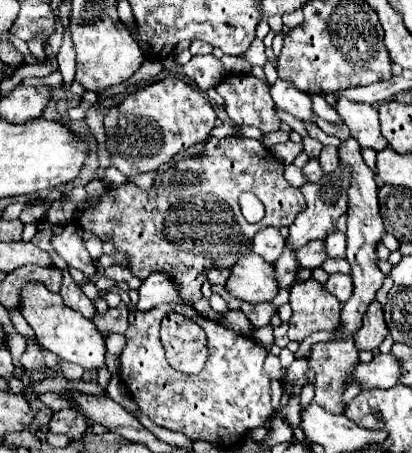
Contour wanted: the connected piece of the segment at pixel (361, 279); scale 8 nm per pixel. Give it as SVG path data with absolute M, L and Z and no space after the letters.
M348 137L346 141L342 141L340 147L338 147L338 157L340 157L342 169L350 167L350 173L352 173L352 181L350 181L350 187L348 187L348 211L346 211L346 215L348 215L346 259L352 265L350 275L354 279L354 293L342 307L342 323L344 323L342 333L344 333L344 339L348 339L360 329L364 311L374 301L376 291L380 289L380 285L384 281L384 273L376 267L378 257L374 253L374 247L376 247L376 243L380 243L380 239L386 231L384 231L384 225L382 225L382 217L378 213L378 187L376 187L376 181L374 181L374 171L364 163L364 159L360 155L360 145L356 143L356 139Z

